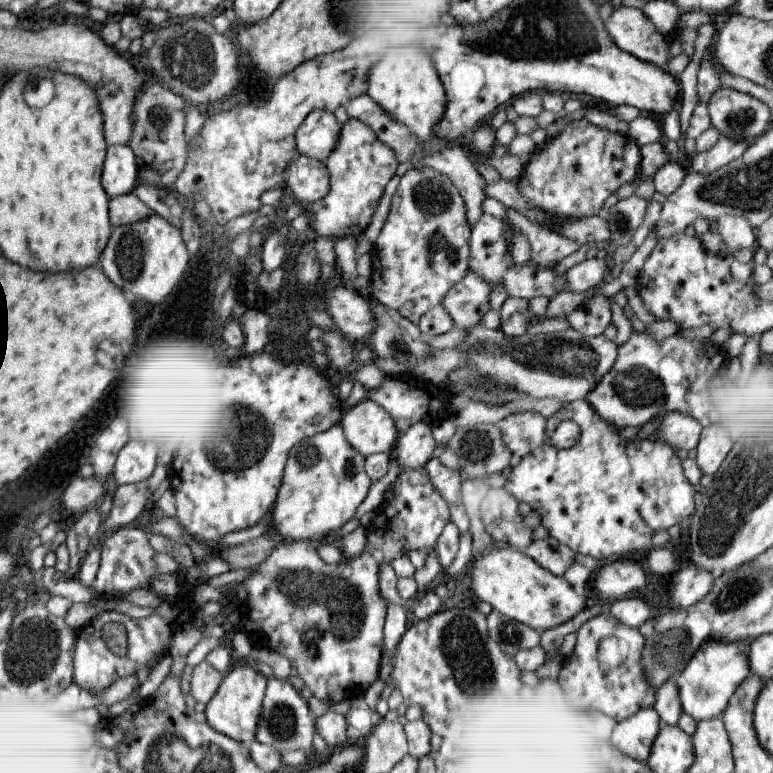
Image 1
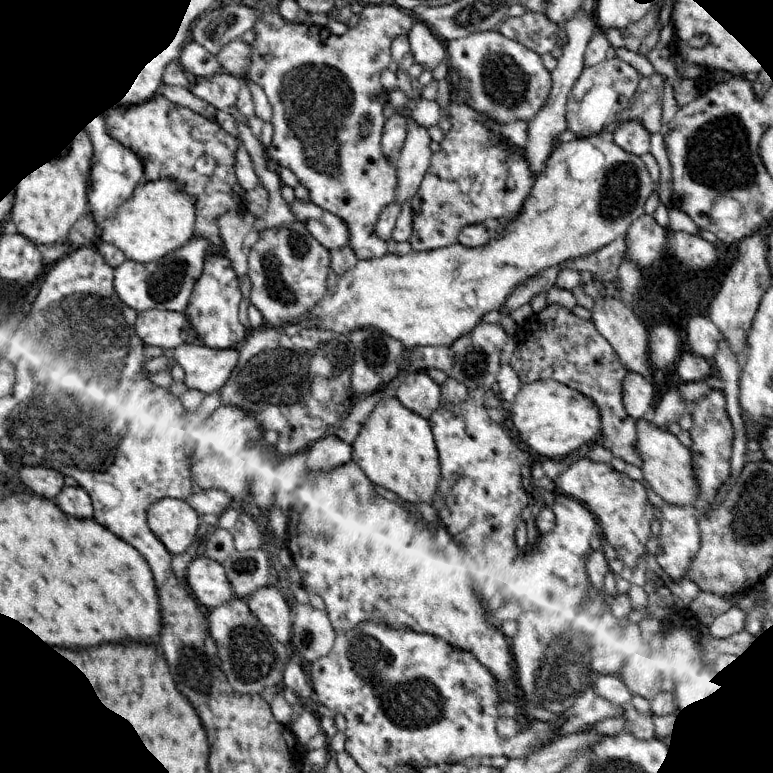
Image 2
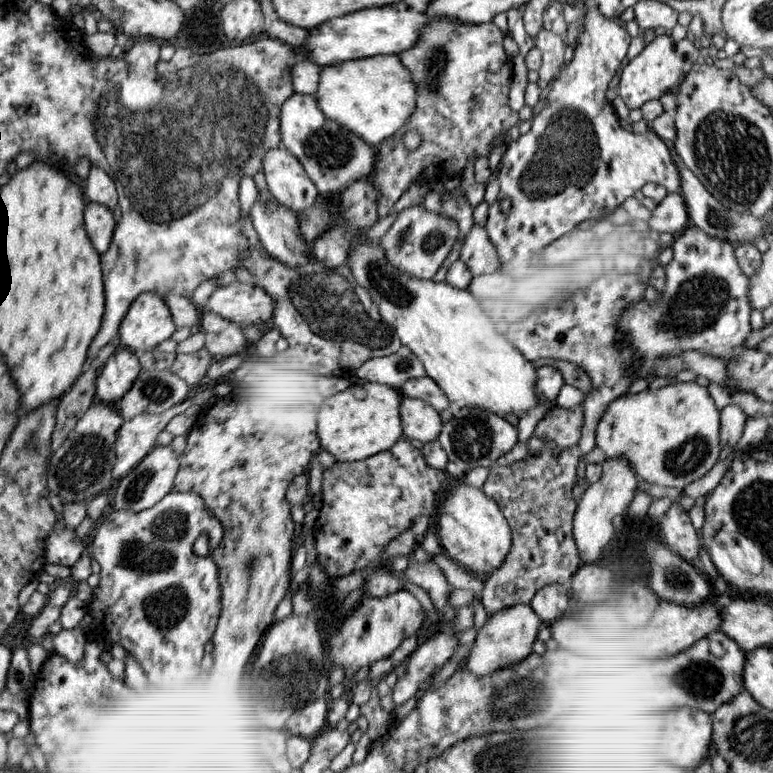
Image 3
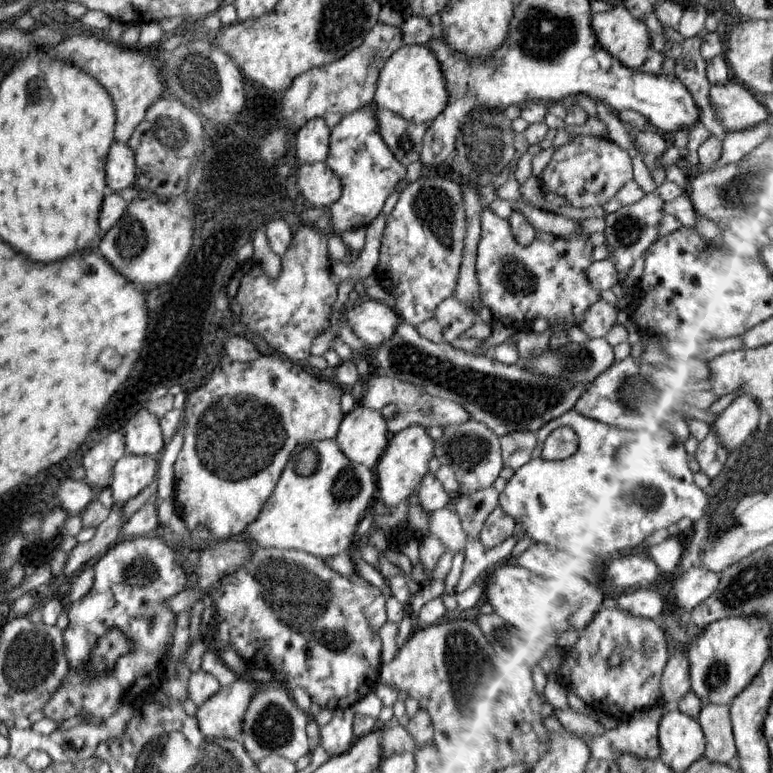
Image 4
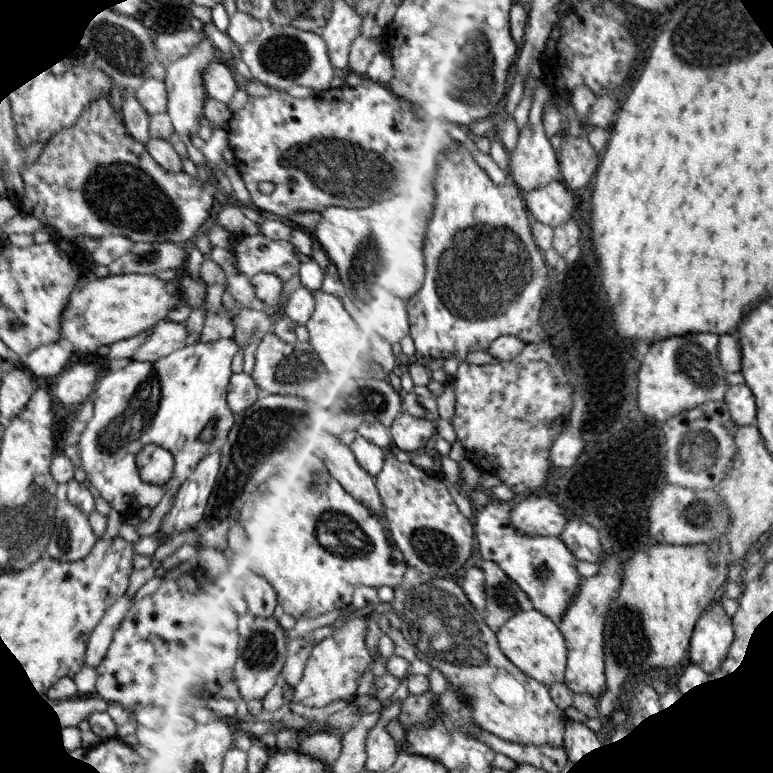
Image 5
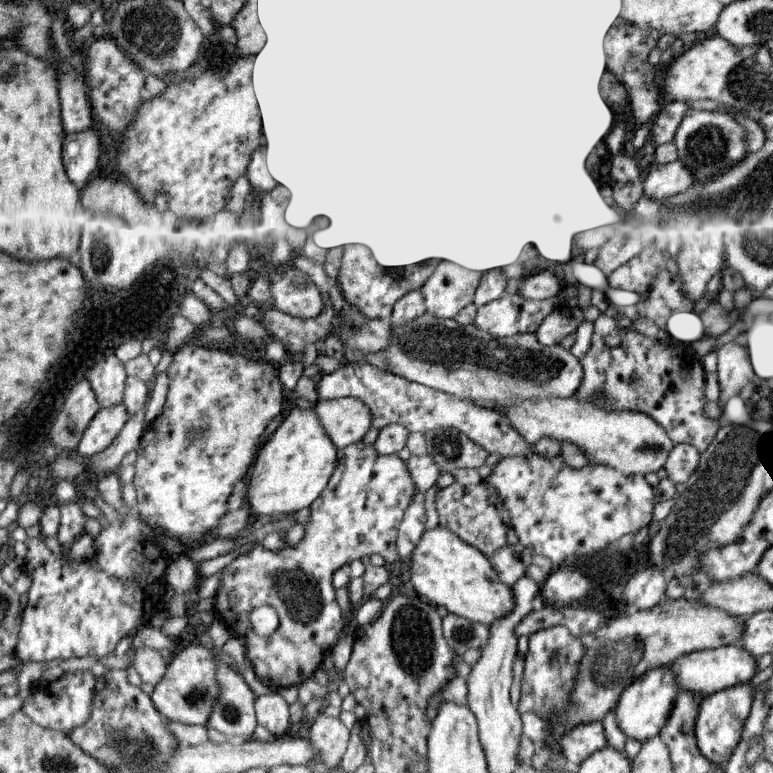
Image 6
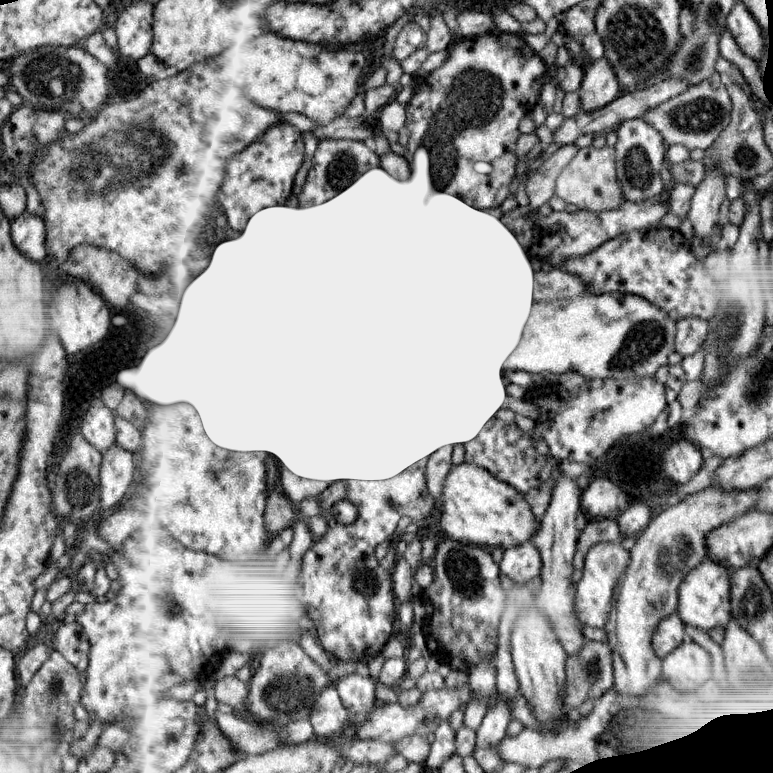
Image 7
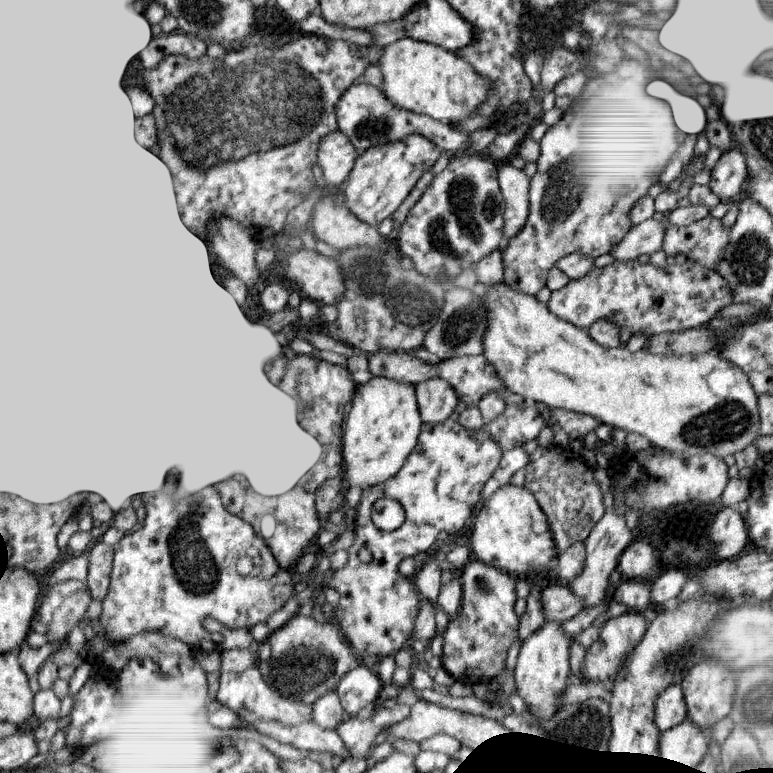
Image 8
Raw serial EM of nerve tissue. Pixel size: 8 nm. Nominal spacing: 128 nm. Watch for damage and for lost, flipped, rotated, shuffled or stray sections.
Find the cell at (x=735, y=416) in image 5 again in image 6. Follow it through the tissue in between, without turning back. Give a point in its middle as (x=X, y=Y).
(x=81, y=152)

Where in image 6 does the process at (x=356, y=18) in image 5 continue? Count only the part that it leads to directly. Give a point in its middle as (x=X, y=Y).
(x=190, y=688)

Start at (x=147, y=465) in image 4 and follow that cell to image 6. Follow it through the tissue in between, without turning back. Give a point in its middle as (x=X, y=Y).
(x=108, y=425)

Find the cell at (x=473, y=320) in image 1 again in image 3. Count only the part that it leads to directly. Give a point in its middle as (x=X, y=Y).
(x=578, y=157)

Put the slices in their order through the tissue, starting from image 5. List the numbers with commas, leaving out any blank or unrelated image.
5, 4, 1, 6, 7, 8, 2, 3

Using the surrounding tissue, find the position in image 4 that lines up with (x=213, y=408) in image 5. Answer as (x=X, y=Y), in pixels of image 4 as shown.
(x=547, y=462)

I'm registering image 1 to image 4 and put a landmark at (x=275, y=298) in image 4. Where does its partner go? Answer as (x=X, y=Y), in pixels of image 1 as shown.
(x=278, y=292)

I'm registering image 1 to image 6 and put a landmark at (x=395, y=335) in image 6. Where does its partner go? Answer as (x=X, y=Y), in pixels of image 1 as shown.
(x=425, y=339)

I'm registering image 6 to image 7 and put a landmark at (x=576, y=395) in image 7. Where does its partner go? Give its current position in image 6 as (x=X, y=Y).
(x=564, y=484)

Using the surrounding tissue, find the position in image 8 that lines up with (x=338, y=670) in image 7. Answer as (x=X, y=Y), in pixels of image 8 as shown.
(x=347, y=667)

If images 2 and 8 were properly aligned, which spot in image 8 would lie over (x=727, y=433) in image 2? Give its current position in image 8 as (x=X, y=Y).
(x=605, y=665)

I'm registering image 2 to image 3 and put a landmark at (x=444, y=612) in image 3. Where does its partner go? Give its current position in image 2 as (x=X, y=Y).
(x=595, y=485)

